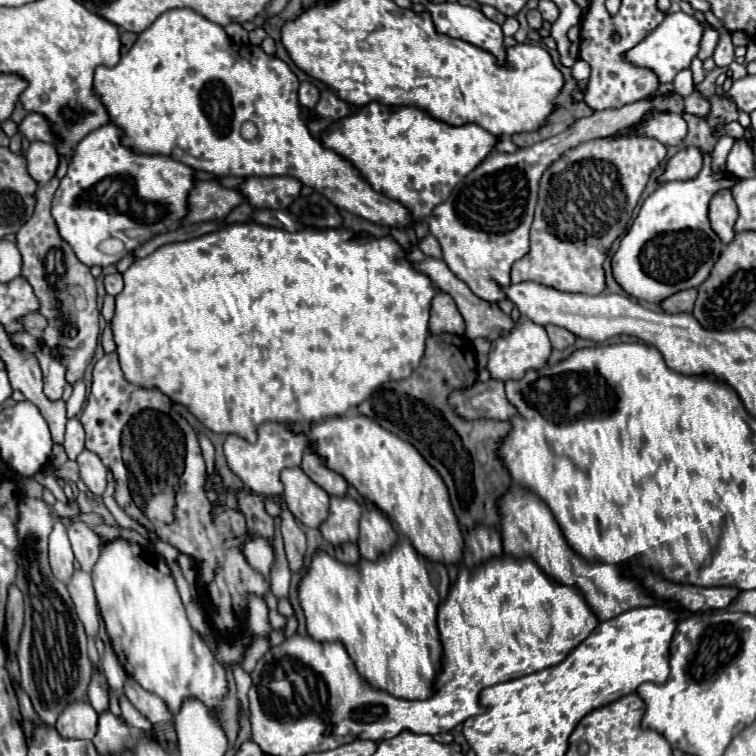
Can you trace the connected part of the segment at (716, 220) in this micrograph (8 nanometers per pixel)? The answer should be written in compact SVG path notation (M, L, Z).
M720 190L712 198L708 218L710 218L716 234L720 234L720 240L724 244L730 244L736 236L734 224L736 224L736 218L738 218L738 206L736 206L730 190Z

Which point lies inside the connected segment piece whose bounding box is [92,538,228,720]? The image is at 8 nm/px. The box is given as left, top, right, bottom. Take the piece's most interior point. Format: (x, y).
(144, 616)

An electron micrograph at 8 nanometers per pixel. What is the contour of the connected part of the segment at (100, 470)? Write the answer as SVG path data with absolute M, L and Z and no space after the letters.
M84 450L76 462L80 466L80 476L88 486L88 490L94 492L96 496L102 496L106 490L106 468L102 460L94 452Z

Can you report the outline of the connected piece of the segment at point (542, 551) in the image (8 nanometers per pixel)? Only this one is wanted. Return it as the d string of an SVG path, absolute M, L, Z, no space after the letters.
M510 486L504 496L498 500L498 514L500 514L500 534L502 534L502 546L504 554L532 554L536 558L536 564L556 582L564 582L566 586L578 586L582 594L586 596L588 606L598 616L598 620L610 620L618 614L638 608L638 606L650 606L654 604L654 598L644 594L640 584L630 578L622 578L620 566L610 564L590 564L584 558L580 558L566 542L560 526L554 522L554 516L550 508L528 490Z

